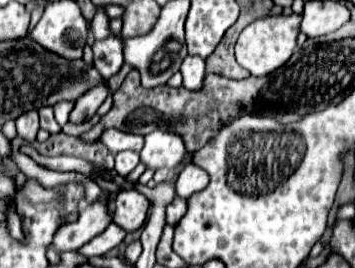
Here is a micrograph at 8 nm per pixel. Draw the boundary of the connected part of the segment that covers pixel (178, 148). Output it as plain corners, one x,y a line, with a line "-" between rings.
153,131
145,135
141,161
147,169
173,169
185,155
185,145
175,133

